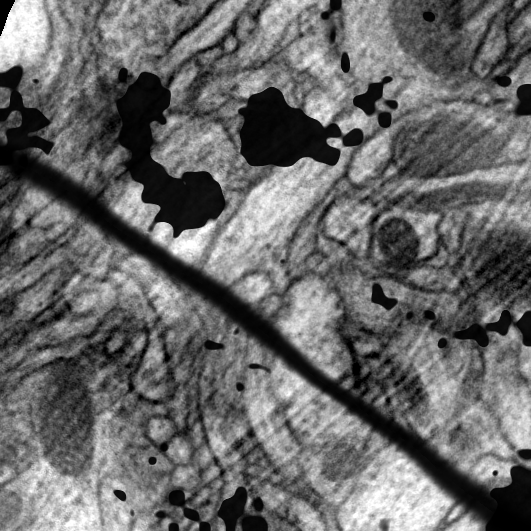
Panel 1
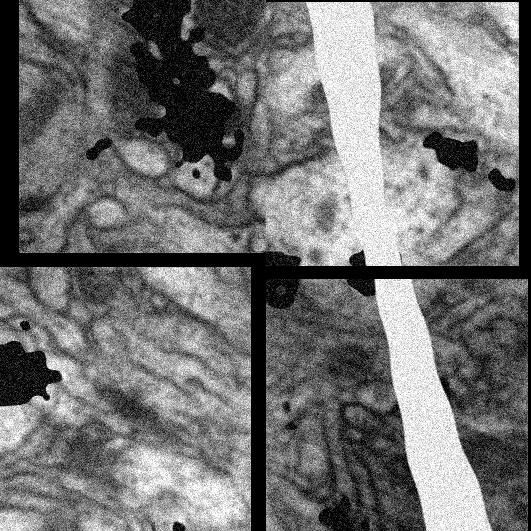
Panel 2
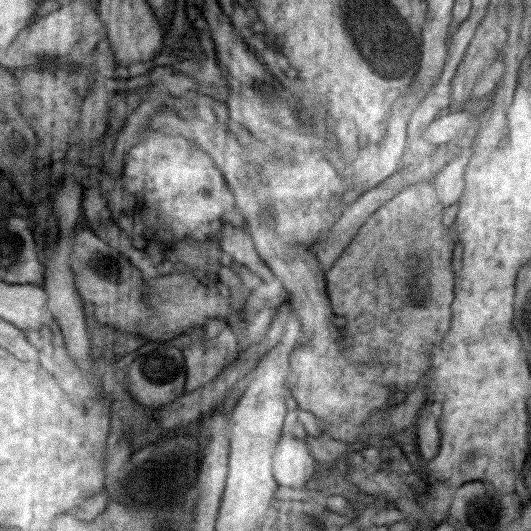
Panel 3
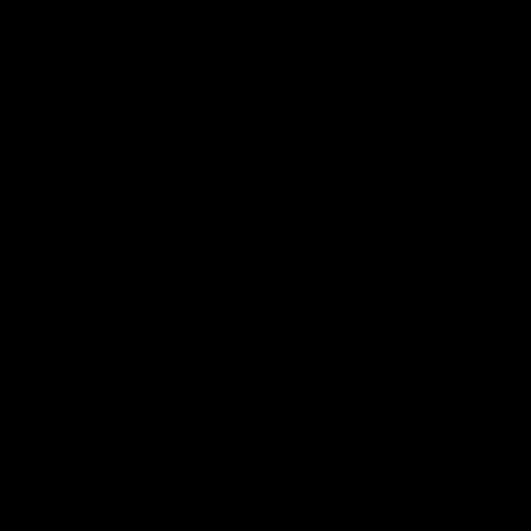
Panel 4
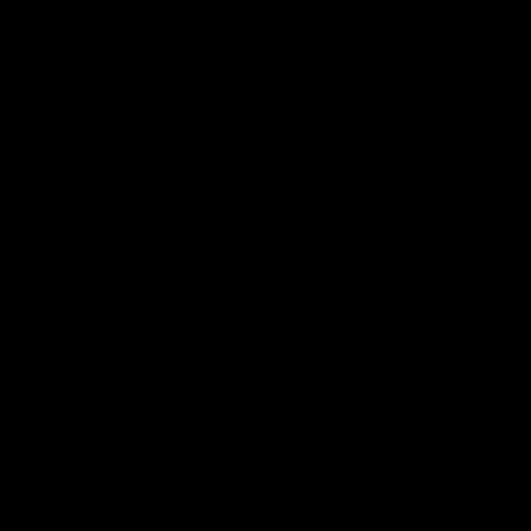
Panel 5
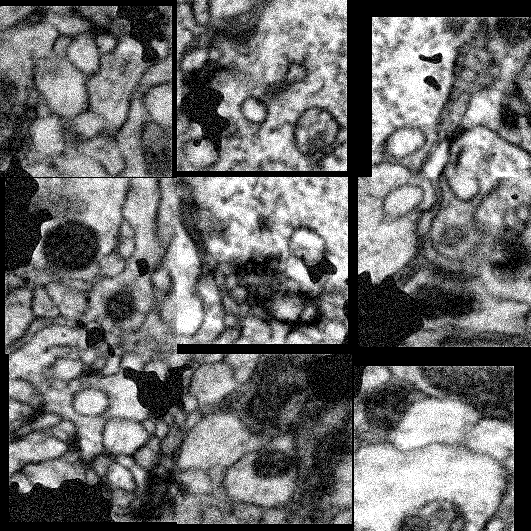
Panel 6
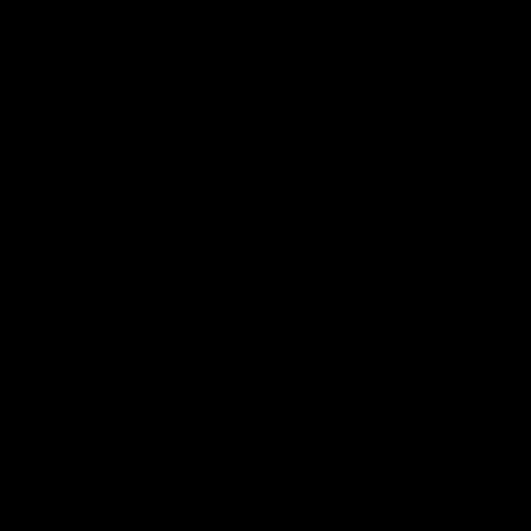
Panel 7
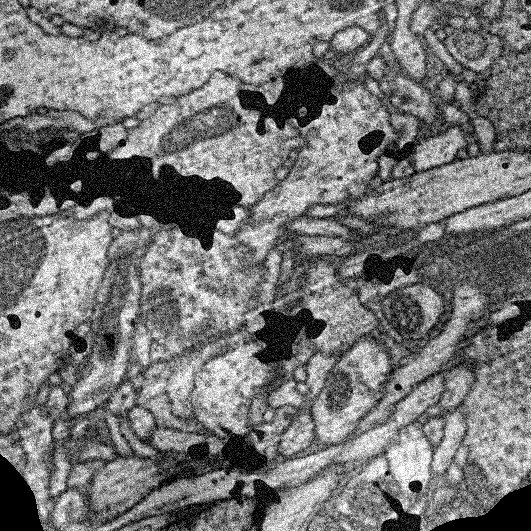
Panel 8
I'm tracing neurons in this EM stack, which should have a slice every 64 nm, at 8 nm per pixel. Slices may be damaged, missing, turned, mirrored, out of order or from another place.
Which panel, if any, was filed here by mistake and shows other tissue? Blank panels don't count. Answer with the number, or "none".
6

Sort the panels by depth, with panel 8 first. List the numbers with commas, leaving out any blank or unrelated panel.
8, 3, 1, 2

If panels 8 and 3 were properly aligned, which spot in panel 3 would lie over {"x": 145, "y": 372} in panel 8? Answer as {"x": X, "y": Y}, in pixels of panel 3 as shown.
{"x": 224, "y": 110}

